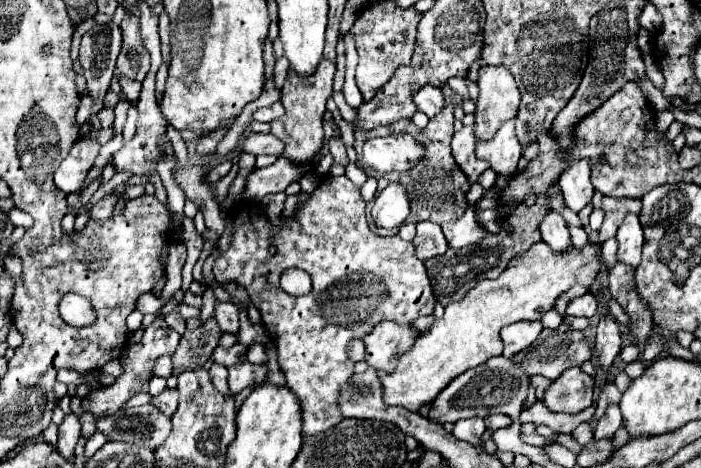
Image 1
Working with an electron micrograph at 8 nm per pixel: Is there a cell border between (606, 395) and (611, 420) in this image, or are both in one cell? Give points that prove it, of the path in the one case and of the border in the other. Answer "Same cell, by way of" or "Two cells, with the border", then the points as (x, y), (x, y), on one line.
Two cells, with the border (597, 420), (600, 419), (602, 415), (604, 415), (604, 413), (606, 412), (606, 407), (608, 407), (608, 405), (611, 402), (619, 403)

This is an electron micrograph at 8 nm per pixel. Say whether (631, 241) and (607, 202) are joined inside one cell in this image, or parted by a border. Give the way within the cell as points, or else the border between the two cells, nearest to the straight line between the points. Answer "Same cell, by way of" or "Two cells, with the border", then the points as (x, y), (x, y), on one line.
Two cells, with the border (615, 238), (616, 233), (620, 228), (620, 225), (624, 222), (624, 219), (626, 218), (626, 215), (630, 213), (639, 214)

